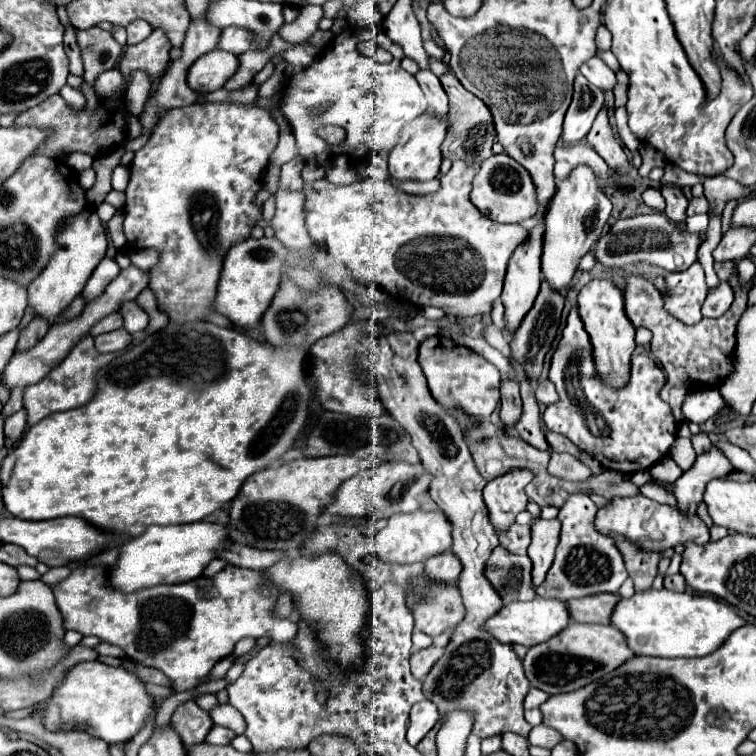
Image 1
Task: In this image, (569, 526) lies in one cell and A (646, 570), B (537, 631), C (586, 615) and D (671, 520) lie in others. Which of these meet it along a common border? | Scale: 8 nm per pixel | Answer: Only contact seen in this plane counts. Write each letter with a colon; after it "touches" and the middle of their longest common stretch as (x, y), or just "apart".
A: touches (624, 566)
B: touches (551, 598)
C: touches (592, 593)
D: touches (596, 530)

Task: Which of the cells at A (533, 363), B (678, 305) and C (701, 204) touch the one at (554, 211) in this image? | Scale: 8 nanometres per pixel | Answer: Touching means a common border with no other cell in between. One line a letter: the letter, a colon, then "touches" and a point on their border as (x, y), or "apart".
A: touches (550, 287)
B: apart
C: apart

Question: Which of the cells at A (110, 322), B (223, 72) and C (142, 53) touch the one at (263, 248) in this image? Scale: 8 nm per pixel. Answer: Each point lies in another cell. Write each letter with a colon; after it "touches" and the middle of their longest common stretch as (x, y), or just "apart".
A: apart
B: apart
C: apart

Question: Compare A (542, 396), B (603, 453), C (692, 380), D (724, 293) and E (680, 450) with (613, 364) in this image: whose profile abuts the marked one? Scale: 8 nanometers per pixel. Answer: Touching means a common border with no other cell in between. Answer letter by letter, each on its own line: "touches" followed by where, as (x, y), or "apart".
A: apart
B: touches (593, 359)
C: touches (625, 311)
D: apart
E: apart

